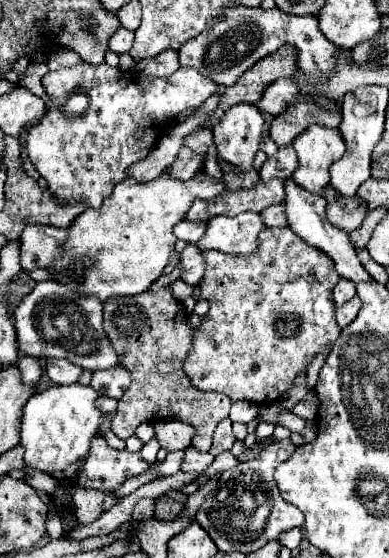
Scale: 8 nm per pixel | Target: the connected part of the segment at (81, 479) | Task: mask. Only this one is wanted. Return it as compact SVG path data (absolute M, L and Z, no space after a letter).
M95 437L79 469L77 485L87 489L115 491L127 479L141 475L148 468L149 463L141 457L141 453L111 449L103 437Z

